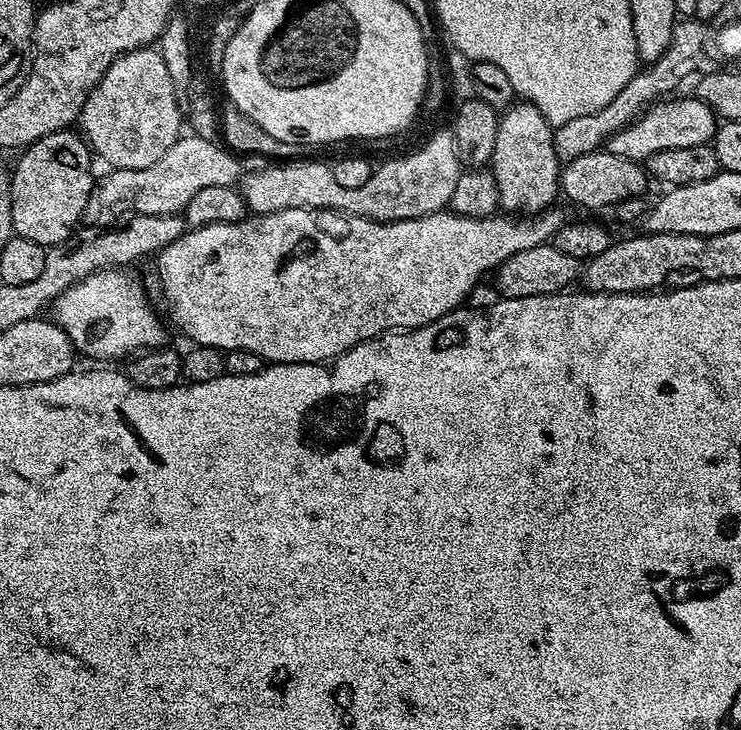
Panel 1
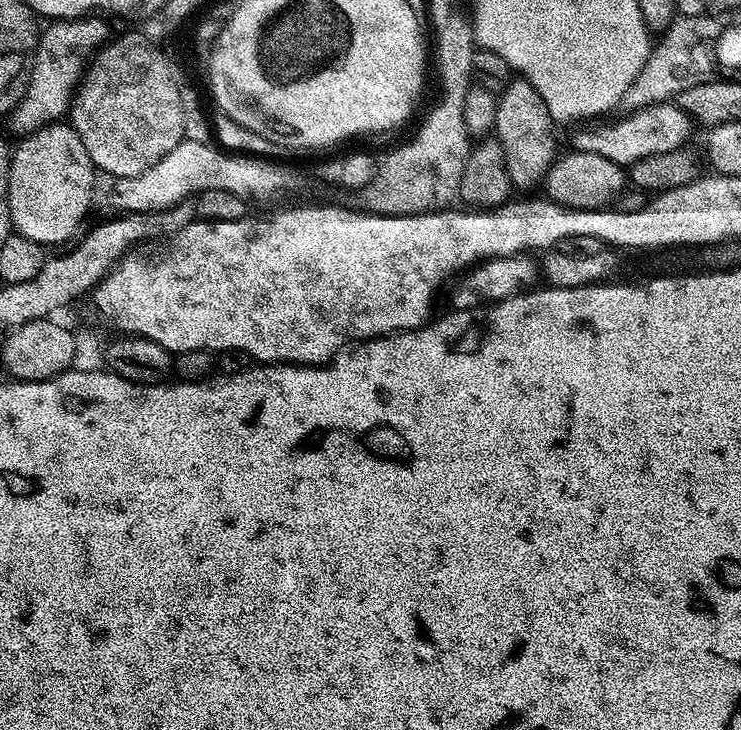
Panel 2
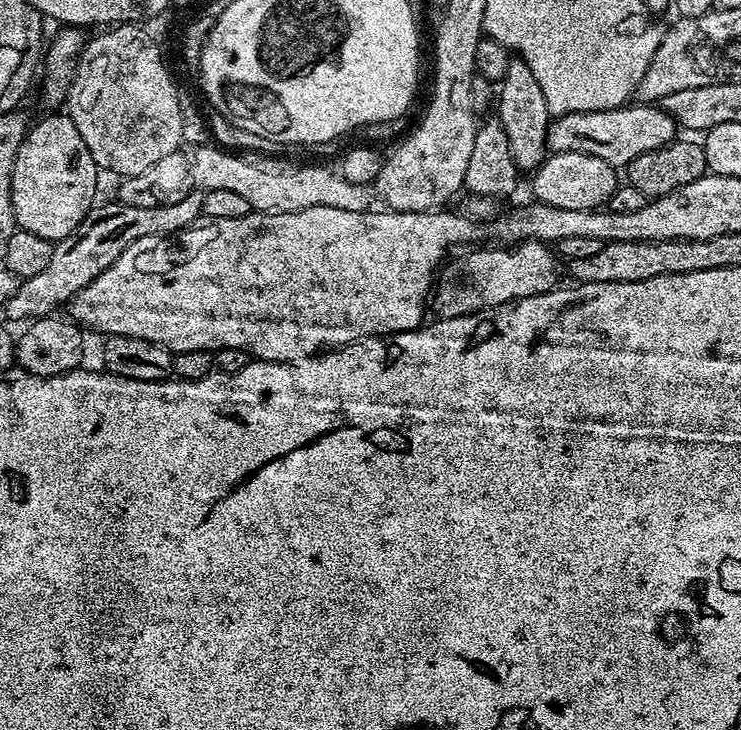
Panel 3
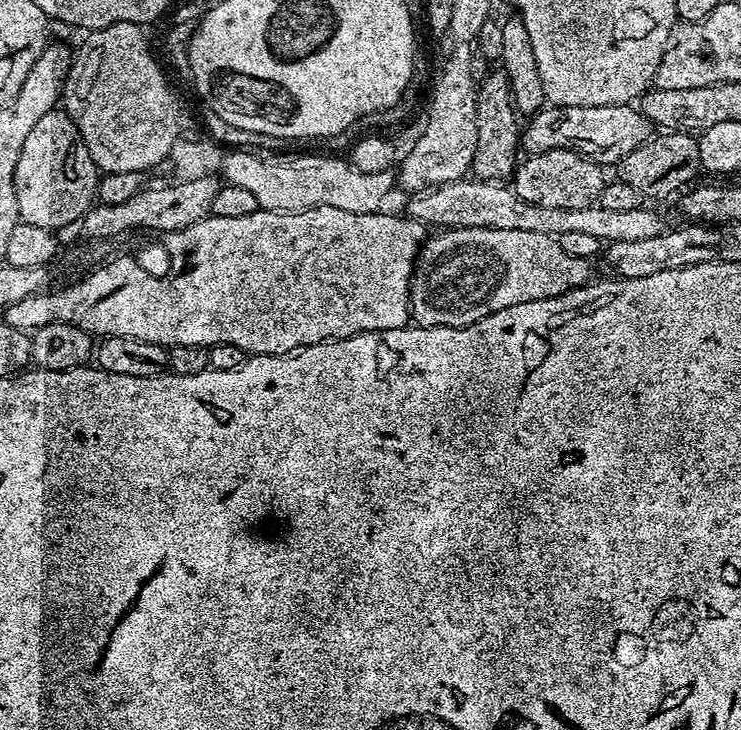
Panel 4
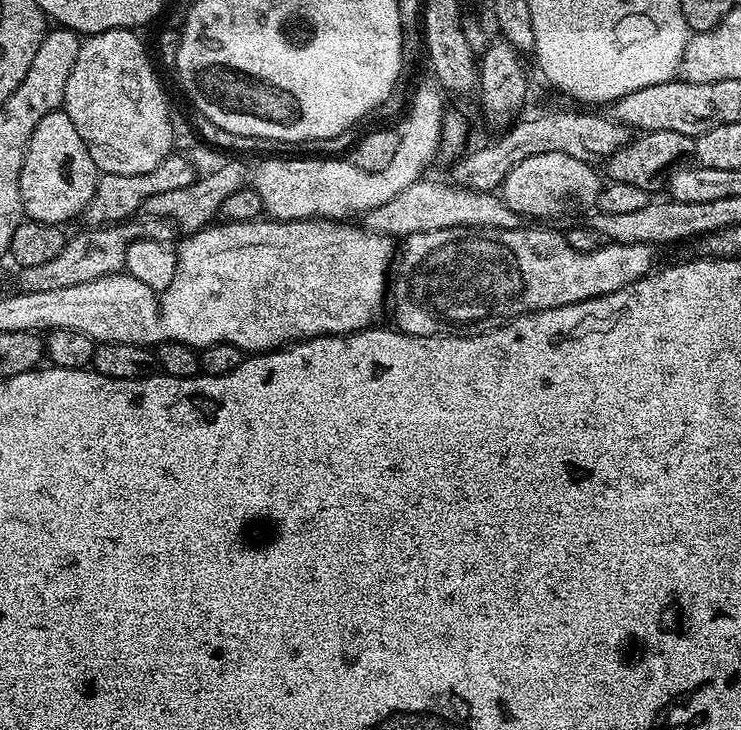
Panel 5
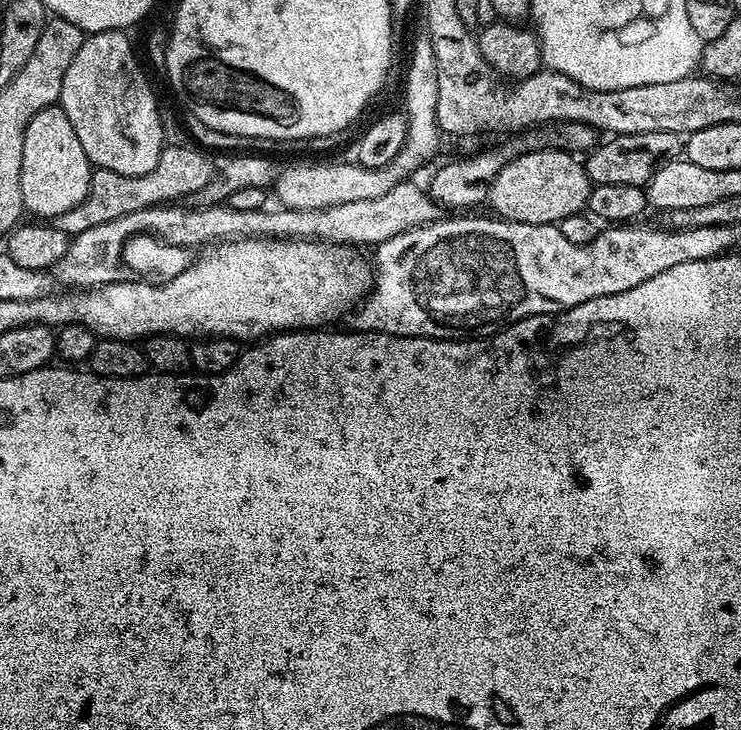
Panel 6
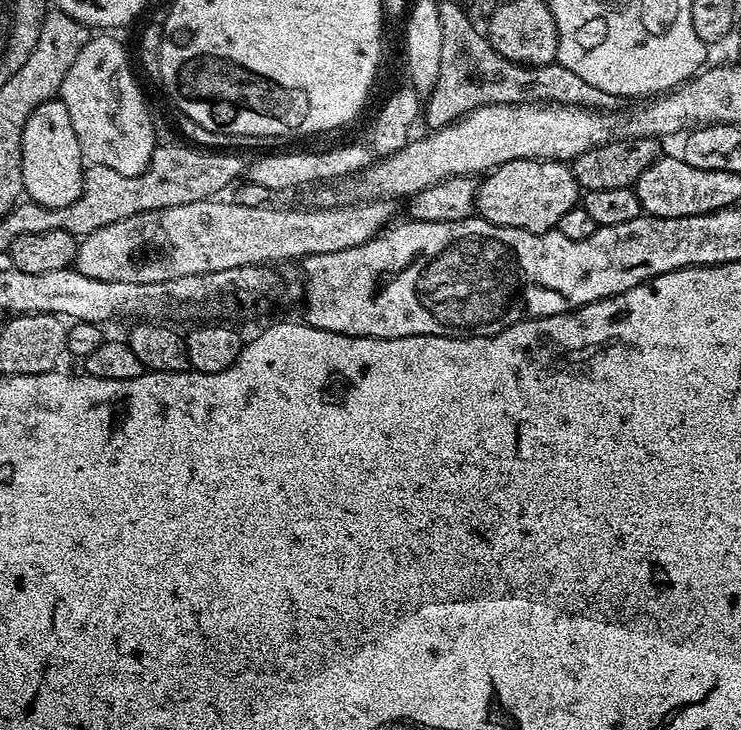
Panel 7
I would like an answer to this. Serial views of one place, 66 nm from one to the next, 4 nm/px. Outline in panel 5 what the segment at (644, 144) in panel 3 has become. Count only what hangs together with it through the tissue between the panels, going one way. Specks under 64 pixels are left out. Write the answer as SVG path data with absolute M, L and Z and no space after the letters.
M556 110L554 112L540 112L537 116L526 117L525 120L517 119L511 127L499 135L501 137L494 144L486 144L482 148L474 149L473 152L465 151L459 157L461 160L452 168L451 183L457 184L459 188L469 188L479 192L496 192L503 185L506 174L510 174L510 170L514 170L514 166L518 166L518 162L526 162L526 158L534 158L534 154L570 154L570 158L596 162L599 156L607 158L614 150L618 150L622 145L628 143L630 139L629 128L618 123L617 120L613 120L611 115L599 116L596 113L599 111L596 110L580 111L584 112Z

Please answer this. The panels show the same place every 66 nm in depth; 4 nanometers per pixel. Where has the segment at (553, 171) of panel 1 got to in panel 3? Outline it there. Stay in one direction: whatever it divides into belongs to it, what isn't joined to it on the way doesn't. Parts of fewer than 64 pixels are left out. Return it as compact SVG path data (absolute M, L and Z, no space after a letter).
M511 59L507 72L503 76L496 96L496 118L506 130L507 140L511 146L511 156L519 171L532 172L540 167L547 157L548 127L552 121L546 96L538 84L537 78L531 73L524 60Z

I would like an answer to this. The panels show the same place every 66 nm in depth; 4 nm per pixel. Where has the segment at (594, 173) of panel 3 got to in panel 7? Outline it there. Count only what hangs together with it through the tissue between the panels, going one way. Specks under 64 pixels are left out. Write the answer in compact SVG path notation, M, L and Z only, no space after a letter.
M515 160L497 164L479 181L476 212L479 219L531 232L551 232L566 210L577 207L582 189L571 167L562 160Z

